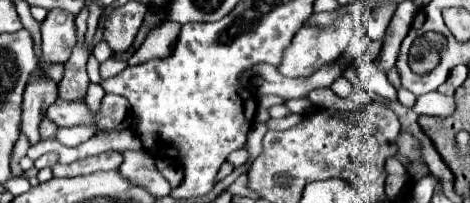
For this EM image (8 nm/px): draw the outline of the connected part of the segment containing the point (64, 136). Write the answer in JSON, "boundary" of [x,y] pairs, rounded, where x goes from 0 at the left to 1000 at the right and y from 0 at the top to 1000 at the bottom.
{"boundary":[[[168,611],[155,631],[126,631],[121,640],[121,690],[138,719],[168,719],[181,690],[189,690],[194,670],[202,670],[211,640],[198,611]]]}

